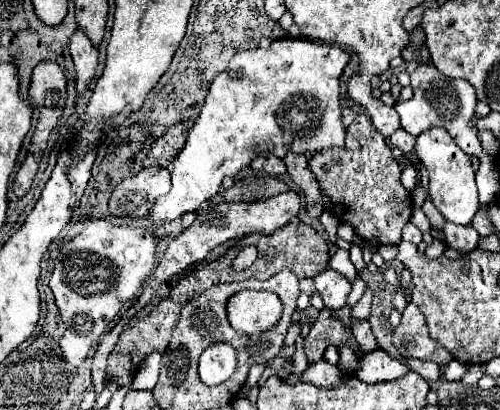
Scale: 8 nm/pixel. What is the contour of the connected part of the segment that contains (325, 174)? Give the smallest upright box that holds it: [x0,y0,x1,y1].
[309,111,411,247]

